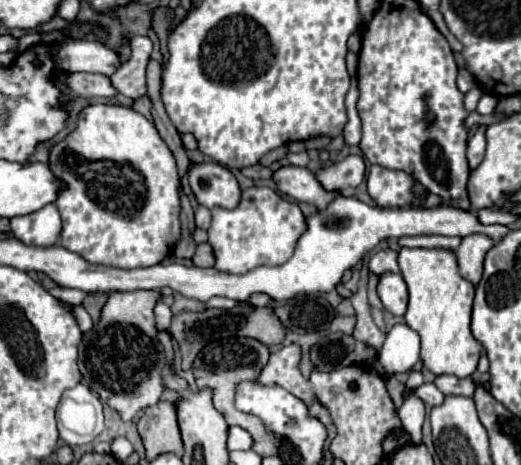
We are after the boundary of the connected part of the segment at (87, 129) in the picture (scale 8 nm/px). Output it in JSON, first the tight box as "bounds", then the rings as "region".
{"bounds":[50,105,182,269],"region":[[[90,105],[90,107],[86,107],[82,111],[82,115],[80,115],[78,129],[68,139],[54,145],[54,149],[50,153],[50,169],[60,181],[68,183],[68,189],[62,189],[58,193],[58,199],[56,199],[56,207],[58,207],[60,215],[62,215],[60,245],[64,249],[68,249],[68,251],[74,251],[74,253],[82,255],[88,263],[112,265],[112,267],[120,267],[120,269],[152,267],[152,265],[162,263],[170,255],[170,249],[174,249],[180,243],[180,237],[182,237],[182,229],[180,229],[180,177],[178,177],[178,167],[176,167],[174,153],[164,143],[158,129],[154,127],[154,123],[150,123],[144,115],[136,113],[134,109],[116,107],[116,105]]]}

